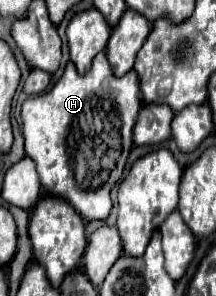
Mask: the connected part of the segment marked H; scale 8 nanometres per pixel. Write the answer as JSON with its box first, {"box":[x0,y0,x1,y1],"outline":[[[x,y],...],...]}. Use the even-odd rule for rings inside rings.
{"box":[22,51,140,221],"outline":[[[104,51],[94,57],[92,69],[86,75],[80,75],[74,63],[68,61],[64,75],[48,93],[30,97],[22,105],[24,149],[26,155],[36,161],[42,187],[54,195],[68,199],[68,203],[72,203],[72,207],[76,207],[76,211],[86,221],[106,219],[110,215],[110,191],[124,173],[124,165],[132,149],[132,127],[136,123],[140,105],[140,81],[136,71],[128,71],[124,77],[116,77]]]}

